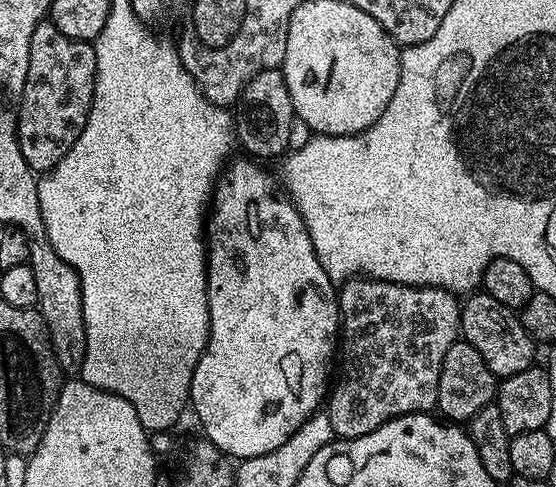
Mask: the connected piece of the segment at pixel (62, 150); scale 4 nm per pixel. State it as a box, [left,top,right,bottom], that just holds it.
[17,21,96,176]

